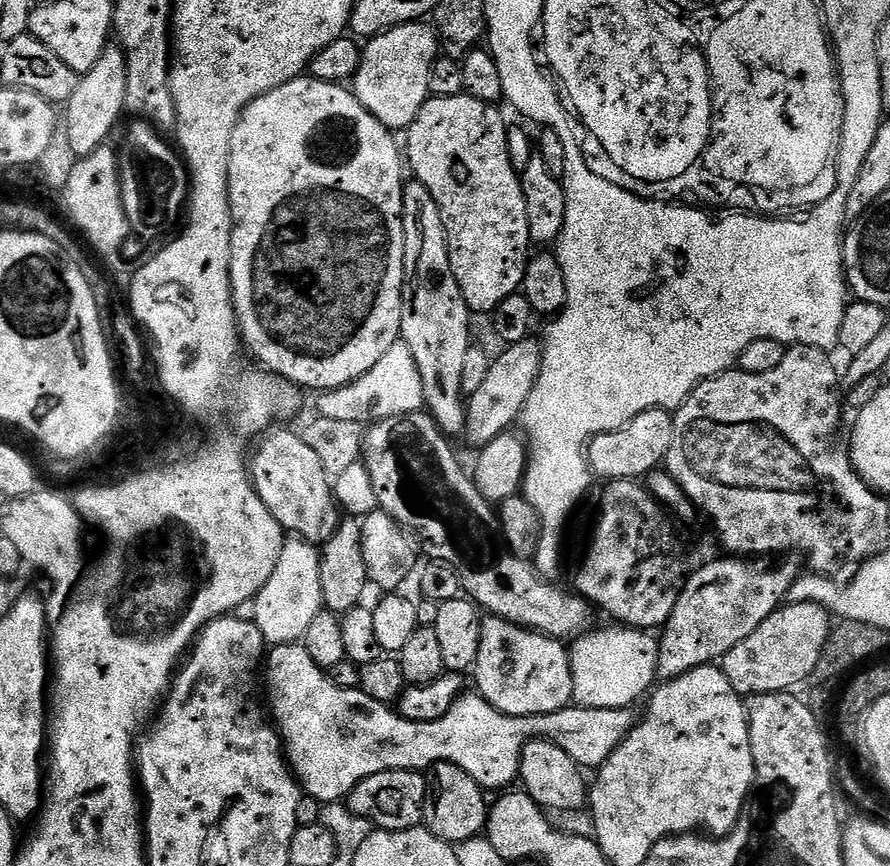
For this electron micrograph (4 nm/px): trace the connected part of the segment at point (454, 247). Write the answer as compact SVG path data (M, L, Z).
M467 94L451 96L450 98L434 96L424 103L418 118L414 118L412 125L406 129L406 136L408 136L408 148L406 144L407 167L410 169L414 179L422 182L422 186L426 186L426 190L430 190L431 196L434 197L434 202L438 202L438 210L442 214L442 222L444 223L444 233L448 239L450 270L454 274L454 278L458 278L458 290L462 290L462 298L466 298L466 306L469 313L472 314L476 314L476 312L490 314L496 309L498 302L502 302L520 292L520 283L526 274L530 259L528 248L531 249L533 247L532 239L530 238L530 222L526 222L526 198L520 185L520 173L514 170L514 166L510 166L510 154L506 150L506 134L508 133L509 125L507 123L504 124L498 109L499 107L482 102L478 98Z

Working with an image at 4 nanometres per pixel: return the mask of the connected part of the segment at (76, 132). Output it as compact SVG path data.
M118 46L104 49L102 58L90 66L90 70L80 76L74 94L70 94L66 111L68 111L68 148L73 157L89 156L94 150L105 147L108 135L116 128L120 115L126 109L126 58Z

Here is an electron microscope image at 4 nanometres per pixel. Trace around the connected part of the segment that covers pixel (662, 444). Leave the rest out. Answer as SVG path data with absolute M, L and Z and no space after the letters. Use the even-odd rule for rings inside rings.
M651 408L626 426L613 432L598 434L589 442L586 449L588 466L593 477L613 480L635 480L647 478L667 461L670 454L670 442L674 442L673 413L667 408Z

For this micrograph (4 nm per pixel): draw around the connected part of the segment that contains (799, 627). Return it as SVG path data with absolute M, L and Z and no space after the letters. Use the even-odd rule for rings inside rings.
M810 602L785 603L777 608L750 638L742 638L734 650L724 655L722 667L730 686L734 686L742 698L795 689L795 684L815 673L832 629L830 619L828 609Z

